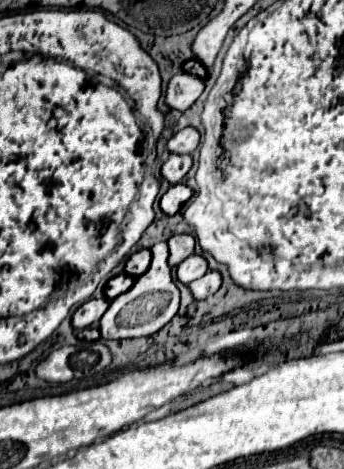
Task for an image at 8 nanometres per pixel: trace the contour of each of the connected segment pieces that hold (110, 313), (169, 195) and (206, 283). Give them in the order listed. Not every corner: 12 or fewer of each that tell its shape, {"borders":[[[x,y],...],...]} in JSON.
{"borders":[[[167,243],[115,297],[101,339],[149,337],[179,309]],[[183,183],[171,185],[161,197],[165,215],[175,215],[193,191]],[[207,271],[189,285],[193,299],[205,301],[221,287],[221,275]]]}

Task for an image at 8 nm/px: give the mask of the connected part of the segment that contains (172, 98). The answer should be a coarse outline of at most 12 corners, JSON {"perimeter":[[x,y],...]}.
{"perimeter":[[175,75],[165,93],[171,109],[187,111],[203,93],[203,81]]}

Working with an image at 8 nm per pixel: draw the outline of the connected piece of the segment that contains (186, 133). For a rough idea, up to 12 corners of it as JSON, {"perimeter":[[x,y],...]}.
{"perimeter":[[185,127],[167,141],[169,153],[193,153],[199,131]]}

